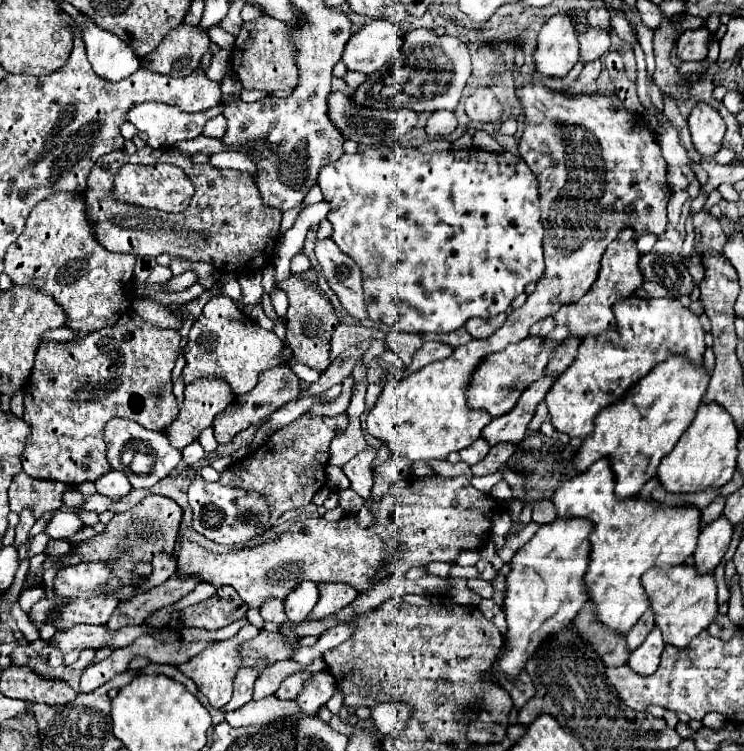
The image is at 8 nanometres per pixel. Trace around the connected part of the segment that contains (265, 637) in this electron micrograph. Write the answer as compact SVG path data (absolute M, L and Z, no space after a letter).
M263 629L259 633L259 637L255 639L255 643L249 643L249 645L243 645L239 655L243 659L243 665L251 667L255 665L257 661L267 661L269 665L281 661L281 659L289 659L289 655L293 653L291 647L287 647L285 643L281 645L281 639L279 639L280 633L273 633Z

